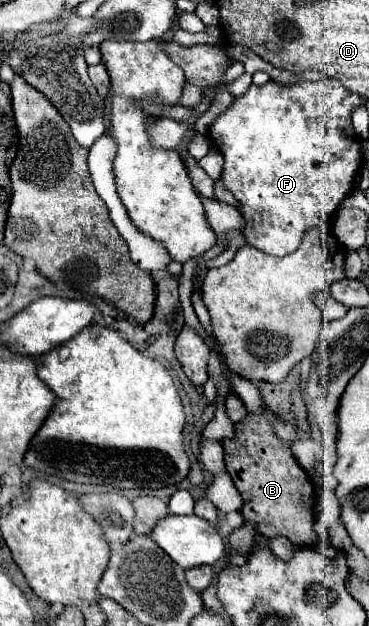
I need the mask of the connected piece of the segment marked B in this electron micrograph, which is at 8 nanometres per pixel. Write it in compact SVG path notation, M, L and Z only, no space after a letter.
M247 414L241 422L235 426L235 436L223 440L225 448L225 464L227 470L243 498L243 508L241 514L245 516L247 522L259 524L259 532L267 538L277 538L285 536L289 538L295 546L313 546L319 540L315 532L315 486L311 478L307 478L307 472L299 466L299 462L291 454L291 444L281 440L273 428L275 416L271 414Z

